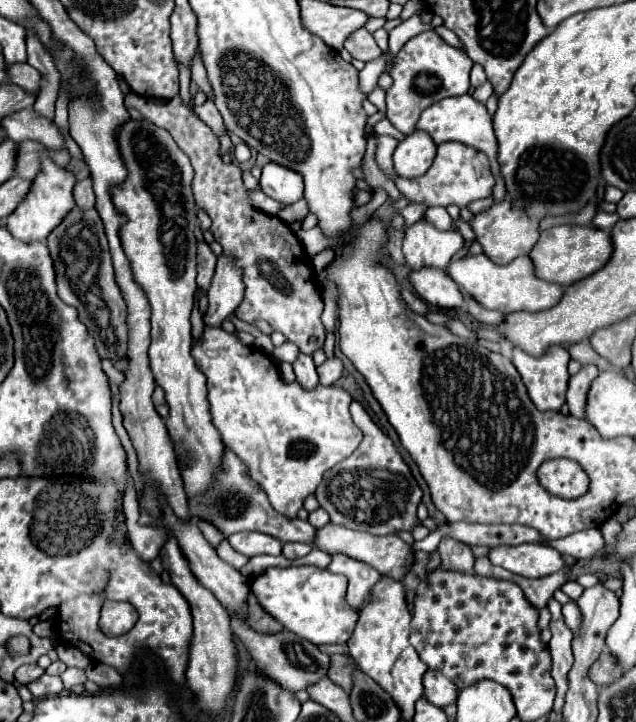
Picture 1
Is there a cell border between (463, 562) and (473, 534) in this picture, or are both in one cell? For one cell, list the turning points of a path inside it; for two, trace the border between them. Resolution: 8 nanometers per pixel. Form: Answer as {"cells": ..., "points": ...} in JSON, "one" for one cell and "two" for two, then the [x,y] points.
{"cells":"two","points":[[437,551],[437,549],[439,548],[439,543],[445,537],[456,539],[461,543],[466,543],[467,545],[471,546]]}

